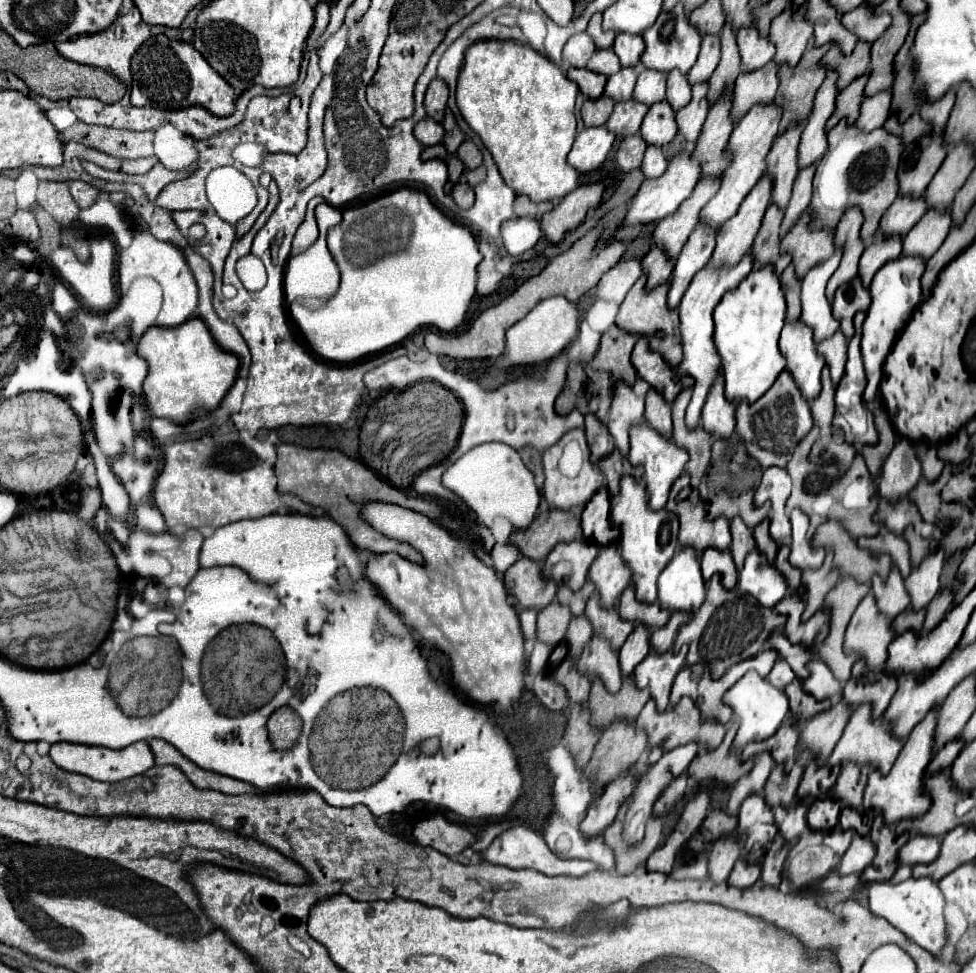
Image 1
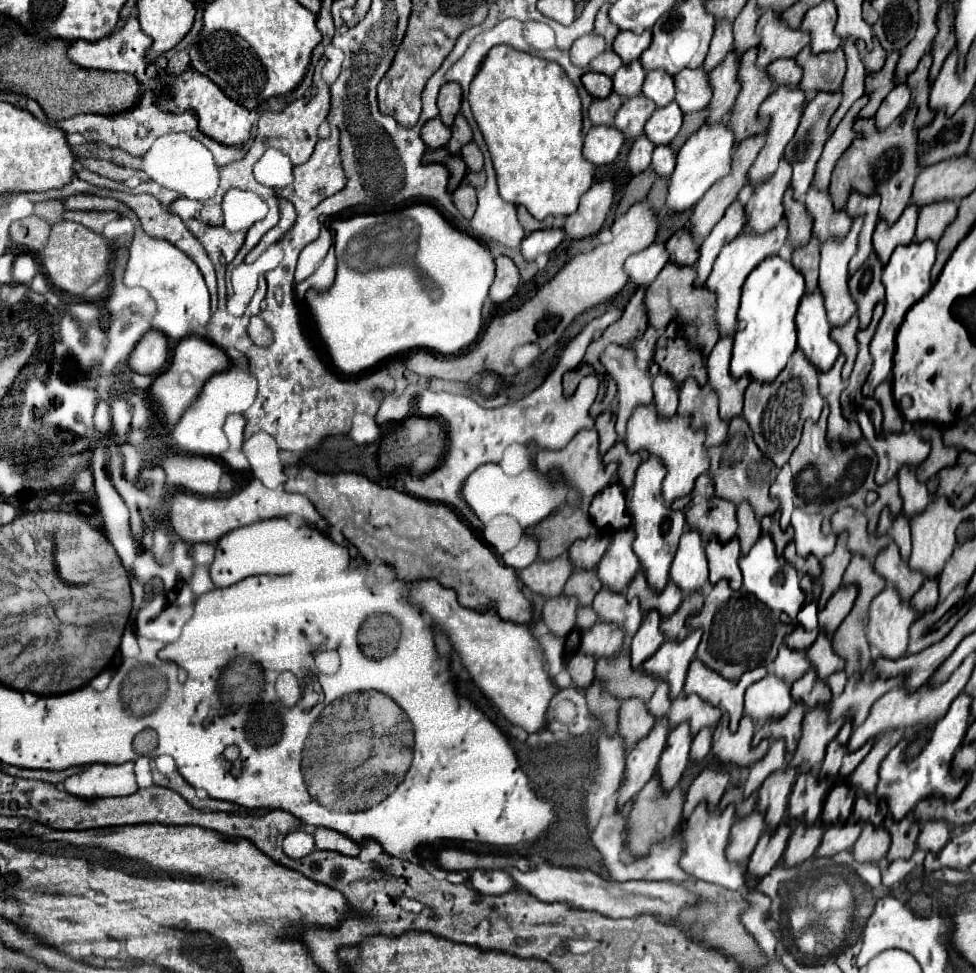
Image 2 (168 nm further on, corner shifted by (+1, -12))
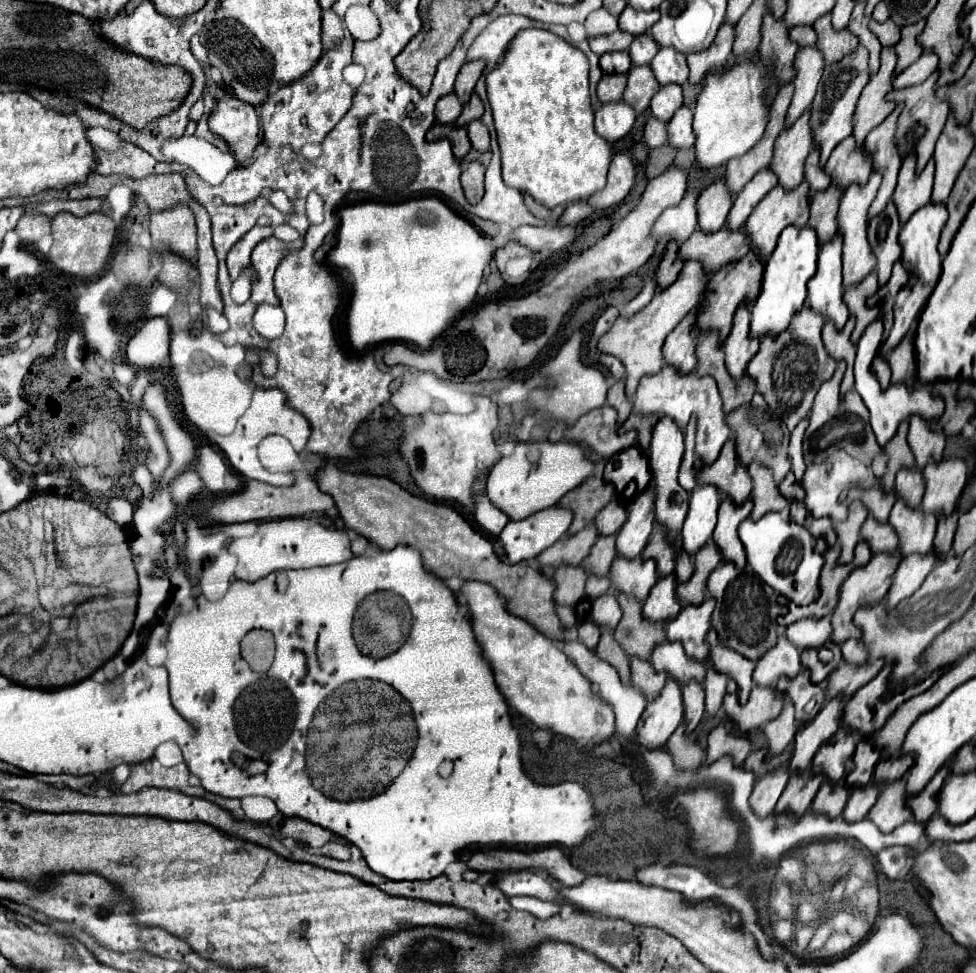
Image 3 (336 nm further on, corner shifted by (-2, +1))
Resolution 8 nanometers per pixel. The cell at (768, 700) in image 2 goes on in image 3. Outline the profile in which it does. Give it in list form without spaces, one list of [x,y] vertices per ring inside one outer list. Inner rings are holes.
[[[785,634],[779,636],[779,644],[765,652],[753,672],[757,686],[775,686],[779,676],[797,676],[801,672],[801,650],[787,640]]]

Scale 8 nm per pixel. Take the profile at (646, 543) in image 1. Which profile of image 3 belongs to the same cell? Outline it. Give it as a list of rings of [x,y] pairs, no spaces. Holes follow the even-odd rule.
[[[663,416],[653,428],[653,440],[649,446],[649,466],[653,470],[653,490],[657,494],[655,516],[669,536],[675,536],[681,530],[683,520],[687,516],[689,494],[677,482],[681,460],[683,460],[683,430],[675,424],[675,420]]]

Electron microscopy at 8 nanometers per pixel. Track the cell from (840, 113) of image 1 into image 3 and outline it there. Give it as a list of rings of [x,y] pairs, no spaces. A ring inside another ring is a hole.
[[[919,20],[919,24],[911,24],[911,26],[901,30],[901,40],[895,46],[895,52],[899,56],[897,72],[895,74],[903,72],[909,64],[913,64],[923,54],[923,46],[917,42],[917,36],[921,34],[923,26],[925,26],[925,20]]]

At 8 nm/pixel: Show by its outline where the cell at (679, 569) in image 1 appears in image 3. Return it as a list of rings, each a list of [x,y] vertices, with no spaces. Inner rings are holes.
[[[697,486],[689,498],[689,512],[683,524],[683,548],[687,554],[695,554],[713,536],[717,510],[721,496],[715,486]]]

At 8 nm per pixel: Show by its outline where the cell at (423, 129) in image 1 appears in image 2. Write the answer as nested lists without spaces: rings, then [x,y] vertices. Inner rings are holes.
[[[436,117],[436,119],[430,119],[422,127],[420,137],[422,137],[422,141],[426,143],[428,149],[440,149],[440,147],[444,147],[450,141],[450,129],[444,127],[444,123]]]

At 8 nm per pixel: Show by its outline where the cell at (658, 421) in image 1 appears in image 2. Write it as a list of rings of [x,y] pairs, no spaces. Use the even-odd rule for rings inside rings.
[[[658,373],[654,377],[654,405],[660,417],[668,419],[672,415],[676,415],[676,407],[678,407],[678,387],[672,383],[672,379],[668,375]]]

